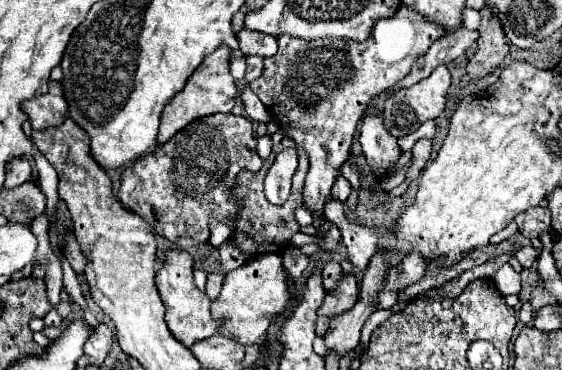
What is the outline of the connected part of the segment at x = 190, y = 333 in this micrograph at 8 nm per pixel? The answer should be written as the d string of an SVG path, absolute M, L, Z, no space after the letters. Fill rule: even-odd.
M172 249L166 253L164 267L156 273L156 287L160 291L162 303L166 307L166 325L170 333L186 347L192 347L194 343L216 335L224 319L214 319L210 313L210 299L202 291L196 289L192 281L192 255L180 249Z

